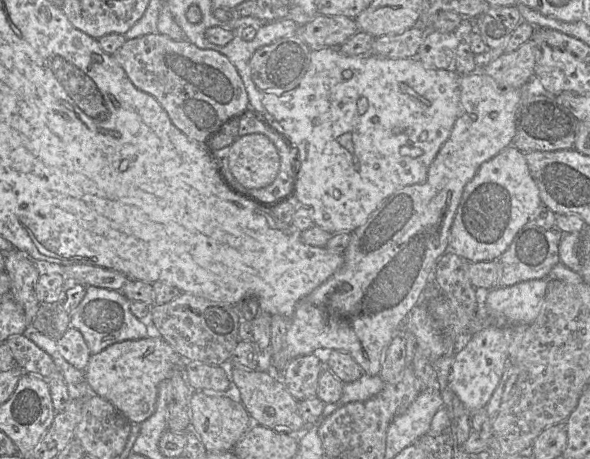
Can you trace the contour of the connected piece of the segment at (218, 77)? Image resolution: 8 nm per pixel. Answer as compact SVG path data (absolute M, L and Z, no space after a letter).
M158 32L146 34L143 36L126 40L124 44L114 54L110 55L112 55L116 62L124 69L131 82L139 90L142 90L153 96L165 109L172 123L193 141L199 143L207 142L207 140L214 133L216 133L227 120L229 120L230 118L238 118L244 110L248 110L249 108L249 98L247 91L240 75L237 72L237 69L231 63L231 61L225 55L219 53L218 51L210 49L200 49L193 43L189 42L187 39L183 41L177 41Z

